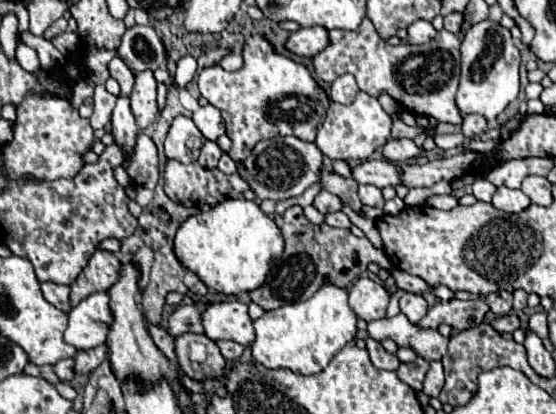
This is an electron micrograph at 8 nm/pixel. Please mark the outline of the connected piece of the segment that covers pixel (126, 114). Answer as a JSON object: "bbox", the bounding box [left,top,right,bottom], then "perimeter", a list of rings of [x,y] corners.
{"bbox":[112,95,138,155],"perimeter":[[[120,95],[116,99],[116,107],[112,111],[112,133],[114,133],[114,141],[118,145],[126,147],[126,151],[130,155],[134,139],[138,135],[138,125],[136,125],[136,119],[132,117],[132,109],[130,109],[130,99],[128,97]]]}

